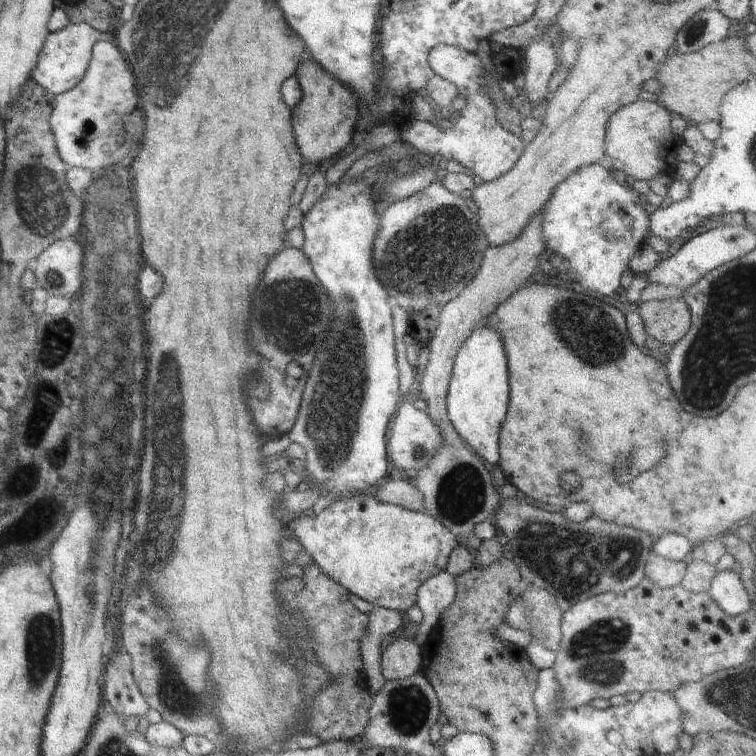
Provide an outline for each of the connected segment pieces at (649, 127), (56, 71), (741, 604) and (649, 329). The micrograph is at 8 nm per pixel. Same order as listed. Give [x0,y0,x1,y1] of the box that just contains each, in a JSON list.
[[605,100,682,181],[31,23,99,95],[707,570,755,617],[636,297,691,348]]

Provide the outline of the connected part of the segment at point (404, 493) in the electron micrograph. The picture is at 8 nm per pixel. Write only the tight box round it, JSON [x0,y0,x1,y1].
[375,477,424,511]

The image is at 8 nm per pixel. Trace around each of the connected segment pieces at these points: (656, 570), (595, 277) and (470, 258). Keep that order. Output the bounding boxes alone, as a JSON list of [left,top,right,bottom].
[[645,551,687,588],[542,163,650,296],[373,179,490,316]]

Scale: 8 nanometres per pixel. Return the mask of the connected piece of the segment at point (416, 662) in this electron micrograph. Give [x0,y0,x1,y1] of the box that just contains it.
[381,635,422,681]

